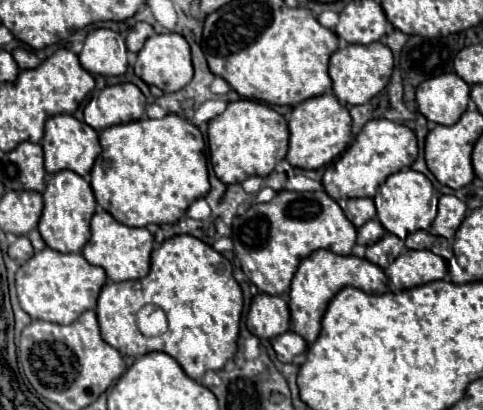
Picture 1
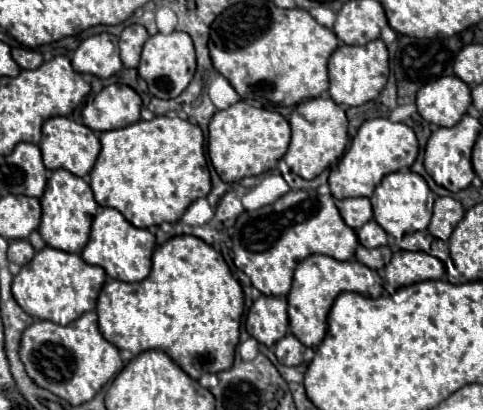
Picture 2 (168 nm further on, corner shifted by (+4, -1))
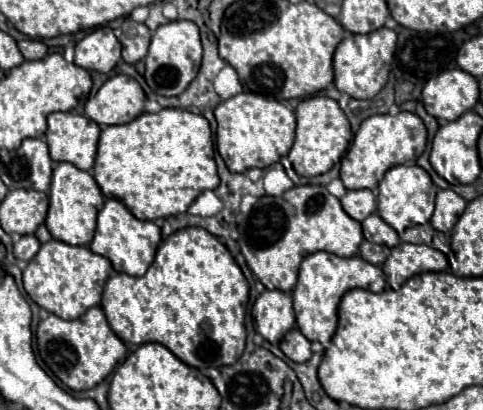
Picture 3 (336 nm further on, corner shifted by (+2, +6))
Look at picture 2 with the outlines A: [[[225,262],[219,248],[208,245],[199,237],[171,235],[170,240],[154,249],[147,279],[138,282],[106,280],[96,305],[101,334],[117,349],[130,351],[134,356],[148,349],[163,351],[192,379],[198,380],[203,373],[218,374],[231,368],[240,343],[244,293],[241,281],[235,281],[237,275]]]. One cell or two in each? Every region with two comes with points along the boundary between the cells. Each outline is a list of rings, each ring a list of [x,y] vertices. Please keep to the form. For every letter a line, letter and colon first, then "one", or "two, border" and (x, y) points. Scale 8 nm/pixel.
A: one

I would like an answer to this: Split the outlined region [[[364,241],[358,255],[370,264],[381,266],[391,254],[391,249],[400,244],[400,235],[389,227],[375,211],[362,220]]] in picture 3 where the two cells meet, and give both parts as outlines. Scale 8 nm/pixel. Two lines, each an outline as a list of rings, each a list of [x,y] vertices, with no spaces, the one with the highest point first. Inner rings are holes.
[[[376,211],[362,220],[362,231],[364,240],[372,244],[388,246],[390,249],[400,244],[400,235]]]
[[[364,240],[359,247],[358,255],[367,260],[370,264],[375,264],[375,266],[381,266],[385,263],[388,256],[391,254],[391,249],[388,246],[380,244],[372,244],[367,240]]]

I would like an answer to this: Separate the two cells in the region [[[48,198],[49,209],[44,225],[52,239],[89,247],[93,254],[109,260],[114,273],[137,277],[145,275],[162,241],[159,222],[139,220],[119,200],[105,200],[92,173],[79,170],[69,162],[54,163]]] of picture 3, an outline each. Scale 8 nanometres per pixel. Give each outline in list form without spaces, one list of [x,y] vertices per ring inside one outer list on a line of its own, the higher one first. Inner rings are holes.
[[[69,162],[54,163],[48,198],[49,209],[44,225],[49,230],[52,239],[74,246],[89,247],[95,235],[98,212],[105,201],[92,173],[79,170]]]
[[[106,199],[98,212],[95,235],[89,249],[93,254],[107,258],[114,273],[143,276],[153,263],[158,245],[162,241],[160,225],[157,221],[139,220],[119,200]]]

